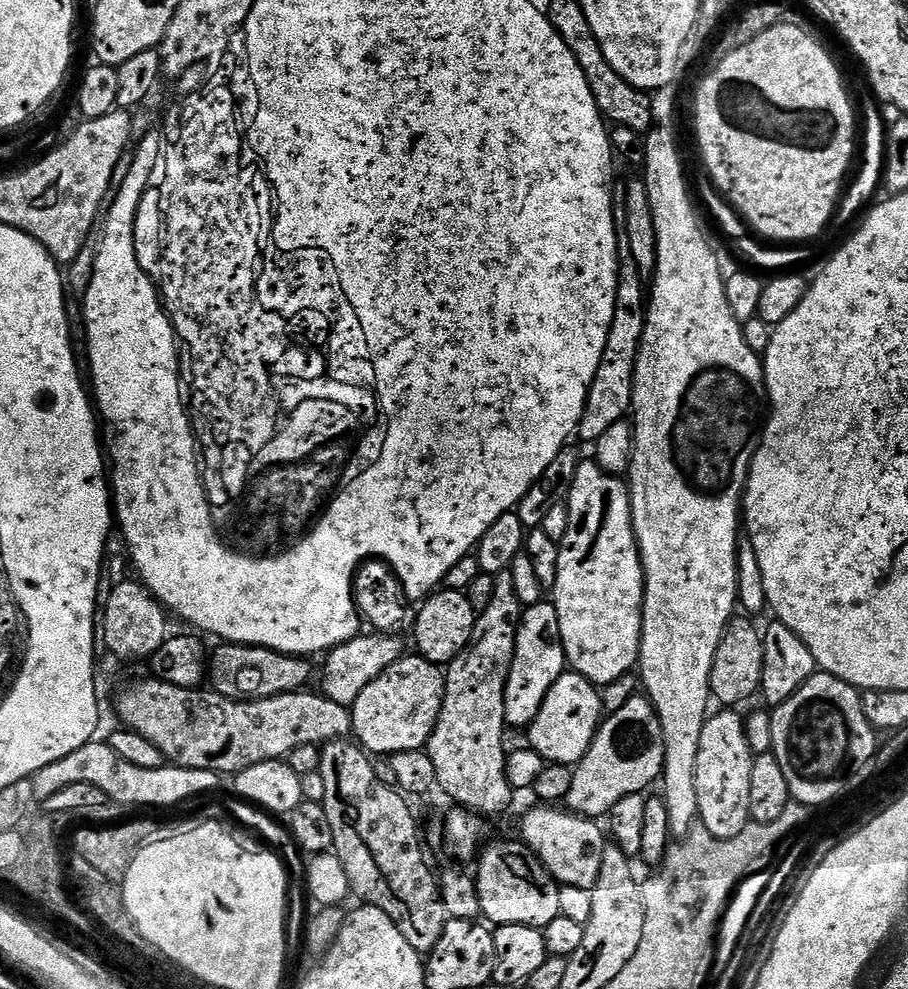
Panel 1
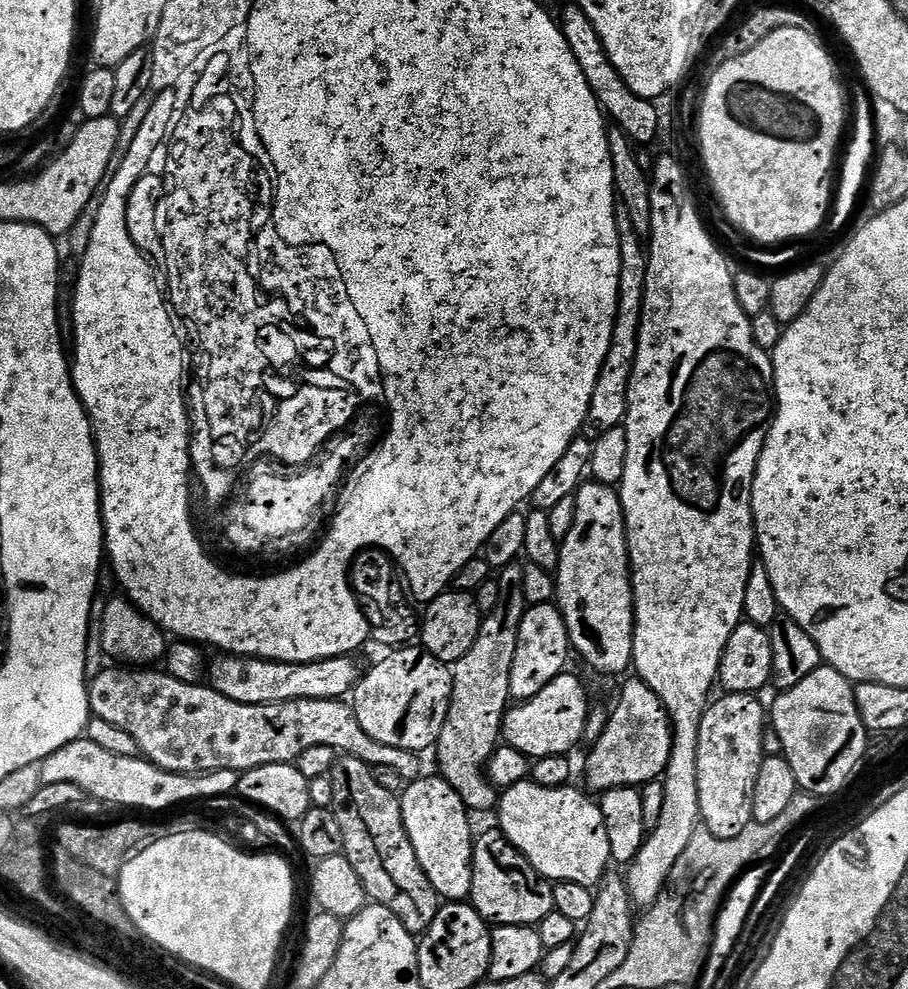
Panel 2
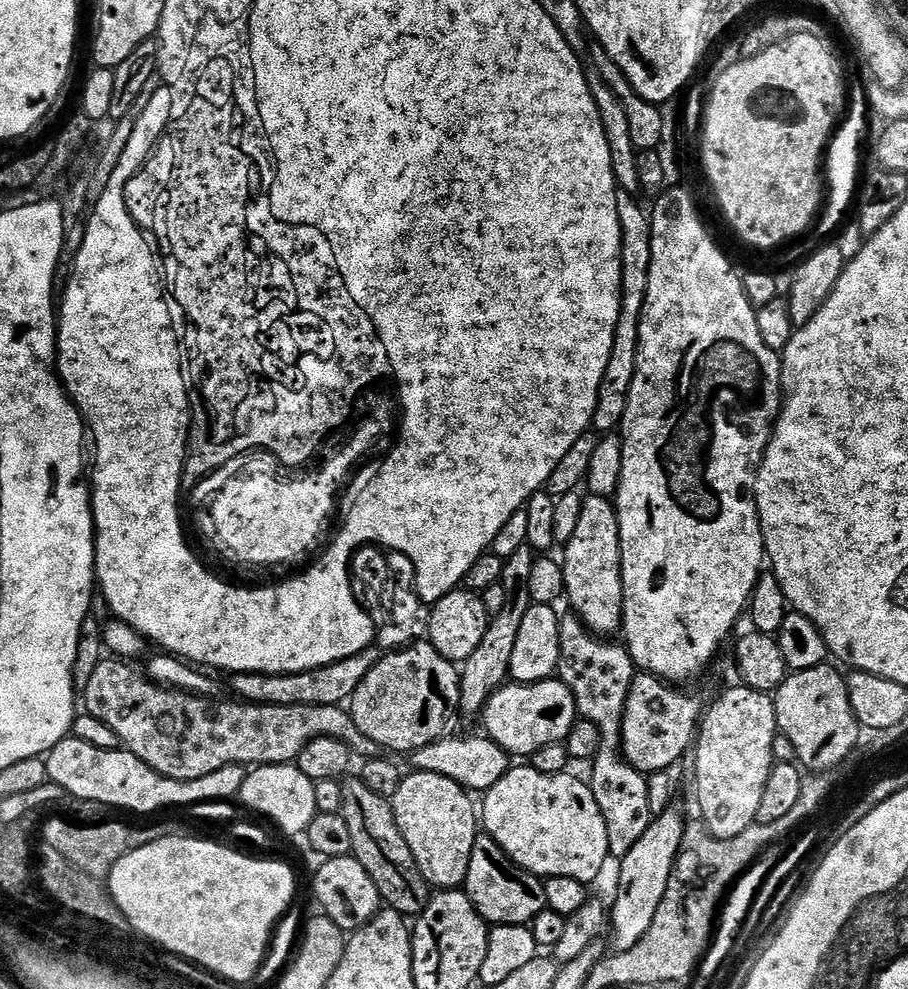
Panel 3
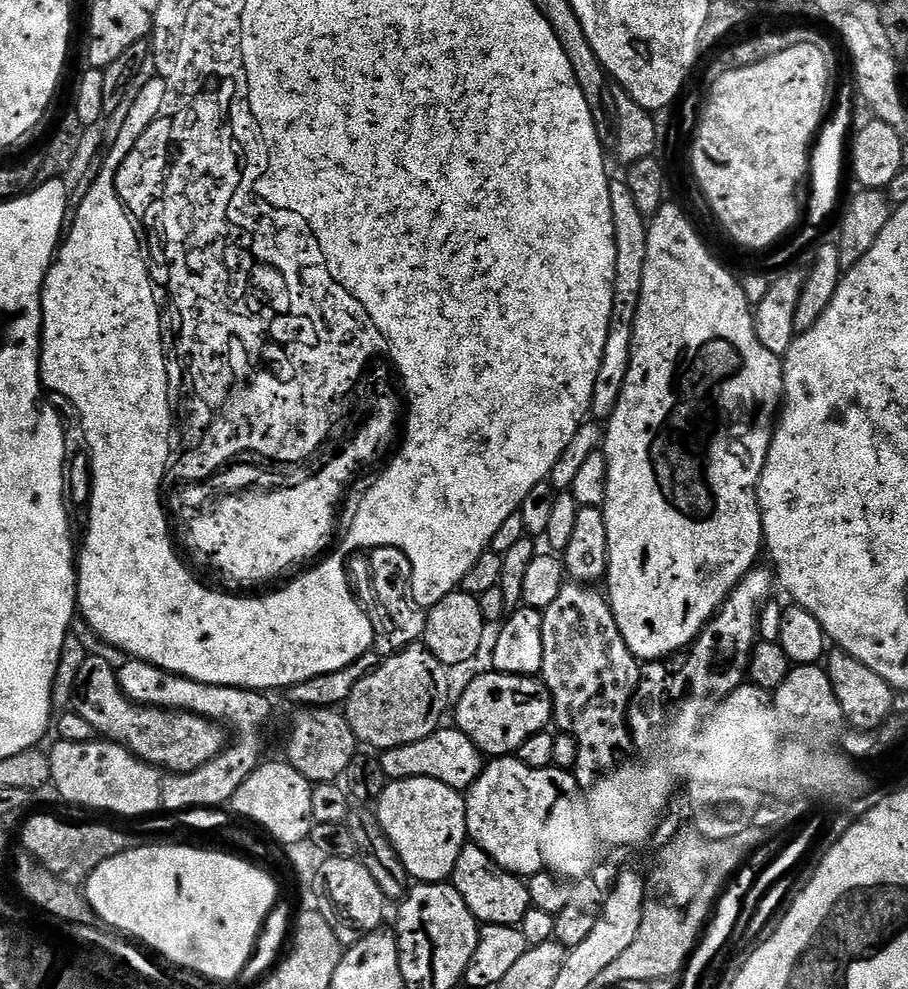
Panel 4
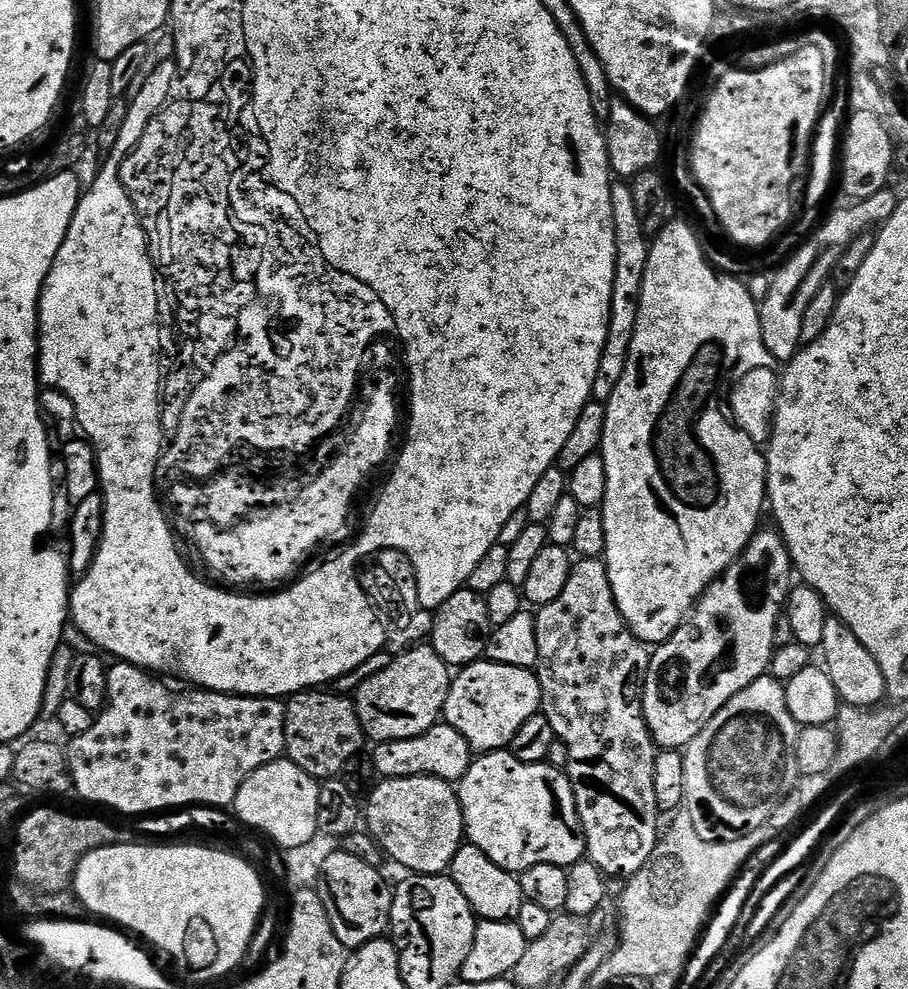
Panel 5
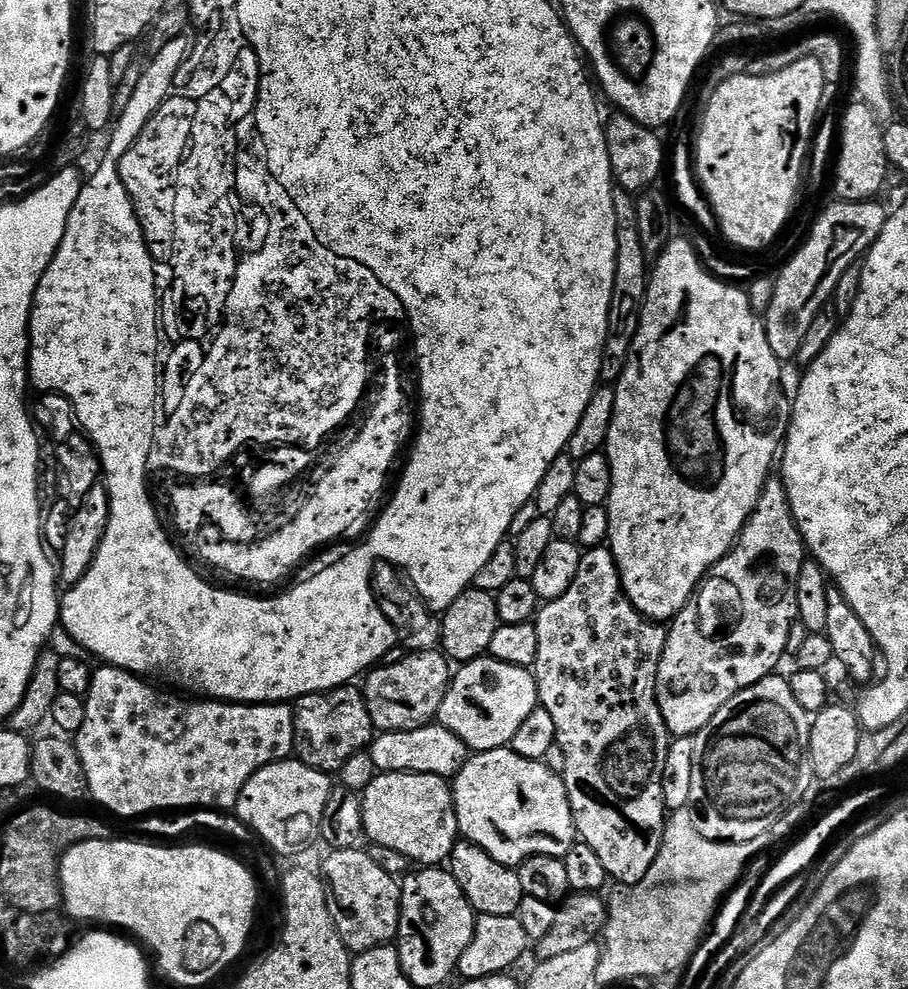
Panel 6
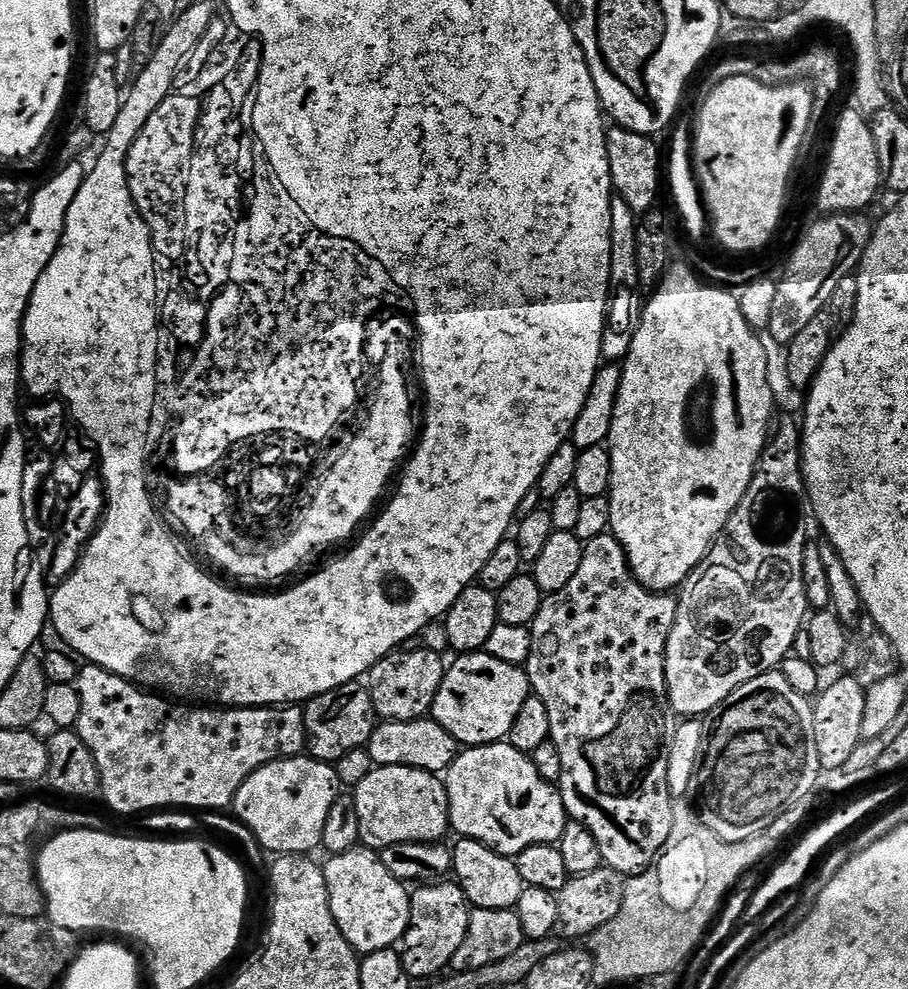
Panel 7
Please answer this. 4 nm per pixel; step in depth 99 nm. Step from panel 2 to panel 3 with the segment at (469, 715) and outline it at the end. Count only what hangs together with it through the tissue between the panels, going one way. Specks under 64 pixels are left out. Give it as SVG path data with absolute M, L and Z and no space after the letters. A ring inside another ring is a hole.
M525 546L514 550L514 554L504 560L502 583L506 590L506 606L502 606L502 614L491 617L486 638L482 638L482 646L478 646L478 650L462 665L459 711L483 713L488 699L504 687L509 679L510 654L514 654L514 641L518 639L518 629L522 627L522 618L526 618L526 610L533 604L530 598L530 566L534 566L536 559L532 549Z

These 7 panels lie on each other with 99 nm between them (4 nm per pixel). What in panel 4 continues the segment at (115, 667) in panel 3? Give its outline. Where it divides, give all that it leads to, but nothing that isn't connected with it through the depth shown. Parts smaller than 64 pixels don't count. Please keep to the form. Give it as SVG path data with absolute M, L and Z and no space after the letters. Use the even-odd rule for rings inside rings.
M90 654L82 662L82 670L78 670L71 707L94 726L97 737L129 748L140 760L165 772L183 774L198 770L221 756L230 743L229 733L219 720L178 708L155 708L147 702L135 704L128 696L131 695L120 687L114 664L112 668L106 657Z

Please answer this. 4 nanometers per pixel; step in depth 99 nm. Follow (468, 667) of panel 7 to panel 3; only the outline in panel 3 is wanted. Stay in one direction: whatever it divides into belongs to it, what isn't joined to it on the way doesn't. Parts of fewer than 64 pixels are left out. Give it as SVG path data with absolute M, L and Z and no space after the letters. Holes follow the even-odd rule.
M553 678L536 684L505 683L488 699L482 719L488 739L513 757L528 758L533 752L542 750L542 746L567 741L570 730L576 725L578 713L572 691L558 678Z

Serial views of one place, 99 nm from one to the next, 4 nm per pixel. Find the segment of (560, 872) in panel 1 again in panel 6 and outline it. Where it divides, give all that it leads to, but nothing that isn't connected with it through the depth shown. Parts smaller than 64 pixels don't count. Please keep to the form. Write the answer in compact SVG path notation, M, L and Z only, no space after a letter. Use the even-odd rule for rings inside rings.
M511 747L469 755L464 769L451 781L451 786L460 836L467 843L486 850L486 854L490 854L490 858L498 862L519 866L530 856L562 858L570 850L570 846L577 843L576 827L563 775L556 775L541 761L522 758Z

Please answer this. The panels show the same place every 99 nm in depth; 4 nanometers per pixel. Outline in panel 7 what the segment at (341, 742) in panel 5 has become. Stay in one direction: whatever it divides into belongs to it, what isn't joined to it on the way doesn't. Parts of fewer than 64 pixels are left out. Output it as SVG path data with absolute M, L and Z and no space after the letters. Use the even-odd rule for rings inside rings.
M363 683L343 684L326 694L318 694L303 705L306 752L313 760L335 765L338 758L367 745L374 734L378 717L370 690Z

